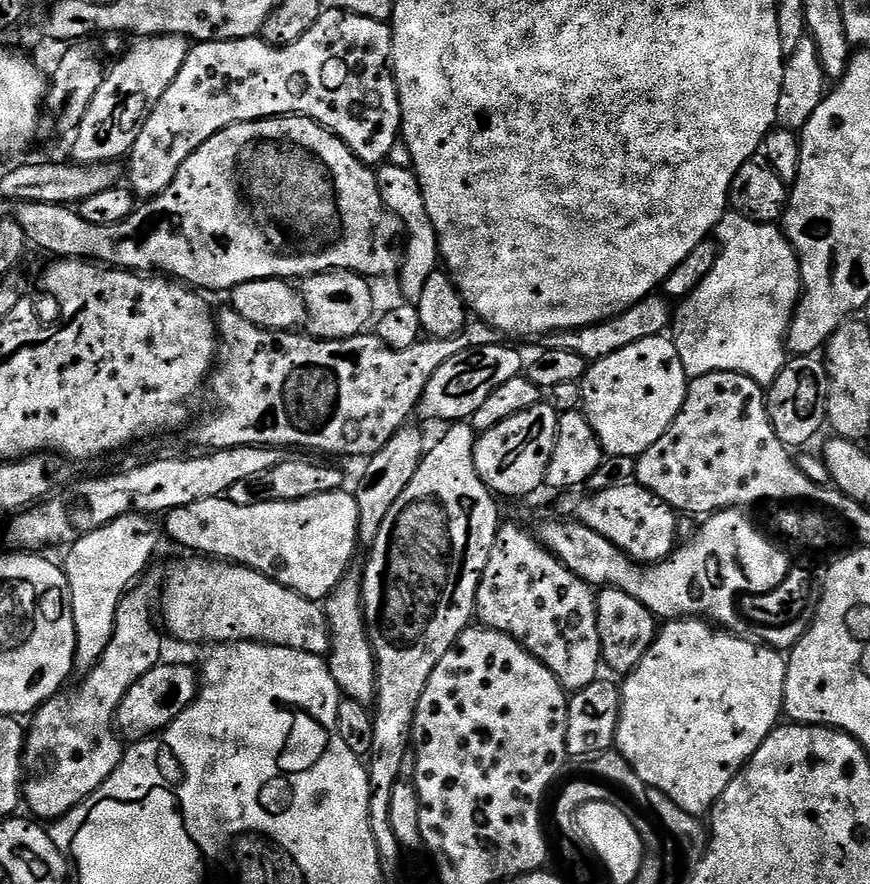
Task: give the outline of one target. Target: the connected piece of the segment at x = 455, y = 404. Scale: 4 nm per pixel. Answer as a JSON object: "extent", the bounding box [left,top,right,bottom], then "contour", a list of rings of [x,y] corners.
{"extent":[415,343,516,424],"contour":[[[505,343],[462,351],[446,360],[434,372],[416,407],[415,417],[419,423],[434,421],[453,424],[469,421],[485,404],[486,398],[505,389],[502,387],[512,383],[515,378],[516,352]]]}

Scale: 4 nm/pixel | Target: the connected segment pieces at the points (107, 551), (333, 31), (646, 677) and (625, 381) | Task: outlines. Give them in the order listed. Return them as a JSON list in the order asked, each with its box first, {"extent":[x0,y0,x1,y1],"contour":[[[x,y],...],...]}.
[{"extent":[64,514,164,674],"contour":[[[126,514],[75,540],[64,561],[64,569],[74,614],[74,666],[78,672],[86,674],[104,656],[113,638],[120,603],[129,588],[147,571],[146,566],[164,540],[164,531],[163,525],[149,515]]]},{"extent":[126,9,402,198],"contour":[[[338,9],[321,11],[318,22],[314,22],[314,26],[310,26],[310,30],[306,30],[306,34],[302,34],[302,38],[298,38],[298,42],[293,44],[273,46],[260,36],[251,36],[245,40],[206,40],[193,43],[189,47],[188,57],[182,66],[182,70],[178,70],[178,78],[174,78],[174,82],[170,82],[170,90],[166,90],[166,94],[162,94],[162,98],[154,106],[150,118],[146,118],[145,125],[141,128],[141,134],[139,134],[138,140],[131,150],[130,159],[127,161],[127,163],[129,162],[128,168],[126,164],[127,179],[128,176],[132,179],[132,184],[130,183],[131,191],[140,198],[151,198],[162,194],[168,189],[170,182],[174,182],[176,172],[182,166],[182,162],[186,162],[186,158],[190,158],[190,154],[194,154],[194,150],[198,150],[198,146],[202,146],[202,142],[206,142],[224,128],[229,128],[231,124],[245,124],[251,120],[267,120],[273,116],[287,116],[289,114],[308,116],[317,124],[321,124],[322,127],[328,129],[329,132],[333,132],[363,164],[369,166],[383,165],[391,157],[388,155],[395,150],[396,144],[398,148],[398,141],[402,136],[398,123],[400,119],[400,99],[396,89],[396,77],[392,75],[391,63],[391,27],[383,20],[362,17],[356,13],[343,12]]]},{"extent":[615,618,787,818],"contour":[[[677,618],[667,621],[657,631],[656,641],[650,646],[646,658],[642,658],[642,662],[633,672],[627,673],[625,680],[628,681],[622,684],[620,725],[616,731],[615,747],[624,755],[626,762],[630,762],[630,766],[636,771],[638,778],[642,778],[642,782],[646,782],[652,788],[662,790],[662,794],[669,796],[675,804],[682,806],[682,810],[686,810],[697,818],[711,813],[716,807],[716,801],[720,799],[726,786],[730,786],[732,779],[744,769],[744,765],[751,760],[758,746],[762,746],[764,739],[770,735],[773,728],[777,727],[784,706],[787,659],[771,646],[765,646],[760,642],[751,644],[750,641],[743,640],[740,636],[731,636],[728,632],[731,631],[721,630],[715,623],[704,618]]]},{"extent":[579,335,689,458],"contour":[[[667,335],[642,338],[642,342],[634,342],[606,358],[595,361],[584,373],[583,380],[579,381],[582,411],[600,440],[601,449],[609,457],[638,458],[646,450],[650,450],[650,446],[654,446],[654,442],[658,442],[658,438],[666,434],[674,418],[678,418],[686,402],[689,383],[686,370],[682,370],[682,358],[678,358],[675,339]]]}]

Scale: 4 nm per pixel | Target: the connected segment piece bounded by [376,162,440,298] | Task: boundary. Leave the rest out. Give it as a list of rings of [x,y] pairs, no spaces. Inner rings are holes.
[[[388,162],[376,172],[378,190],[382,194],[382,202],[397,218],[406,225],[407,240],[404,262],[398,273],[400,288],[406,295],[418,298],[423,292],[423,286],[432,272],[437,271],[440,243],[436,241],[436,231],[430,223],[430,214],[426,214],[426,202],[422,198],[420,183],[411,167]]]

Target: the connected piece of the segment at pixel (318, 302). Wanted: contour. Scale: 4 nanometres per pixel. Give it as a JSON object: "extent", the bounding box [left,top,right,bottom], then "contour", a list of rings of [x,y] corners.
{"extent":[302,272,372,340],"contour":[[[321,272],[318,276],[307,277],[303,281],[302,297],[307,312],[306,328],[312,336],[321,340],[342,340],[355,336],[372,316],[372,288],[367,279],[354,272]]]}

